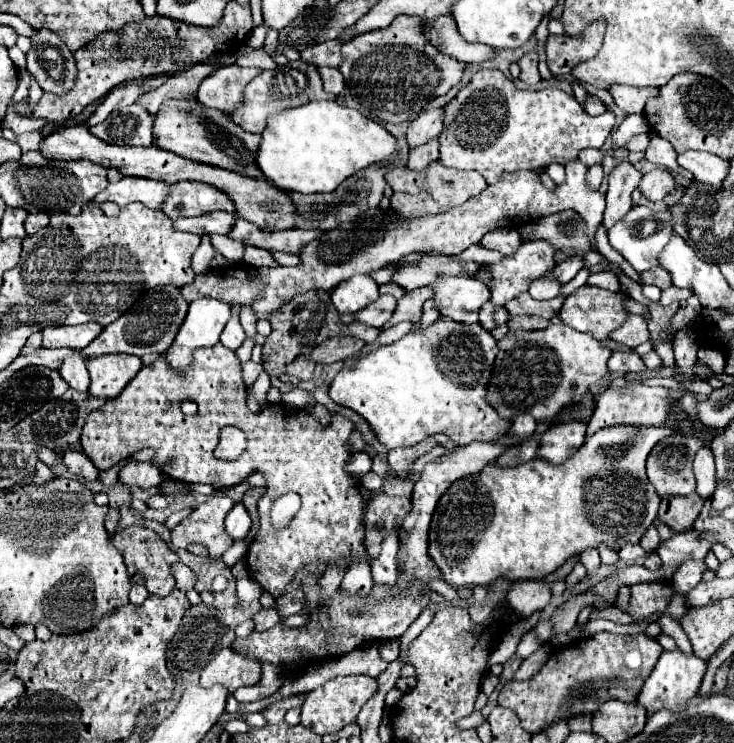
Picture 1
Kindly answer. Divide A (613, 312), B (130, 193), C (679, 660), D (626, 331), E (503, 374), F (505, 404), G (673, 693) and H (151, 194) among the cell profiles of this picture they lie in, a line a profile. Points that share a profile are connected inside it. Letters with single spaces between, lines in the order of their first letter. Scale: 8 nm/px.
A
B H
C G
D
E F

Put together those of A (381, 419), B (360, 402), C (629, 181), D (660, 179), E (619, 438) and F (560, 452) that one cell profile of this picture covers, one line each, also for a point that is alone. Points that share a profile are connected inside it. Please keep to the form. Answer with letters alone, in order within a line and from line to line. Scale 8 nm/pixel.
A B
C
D
E
F

